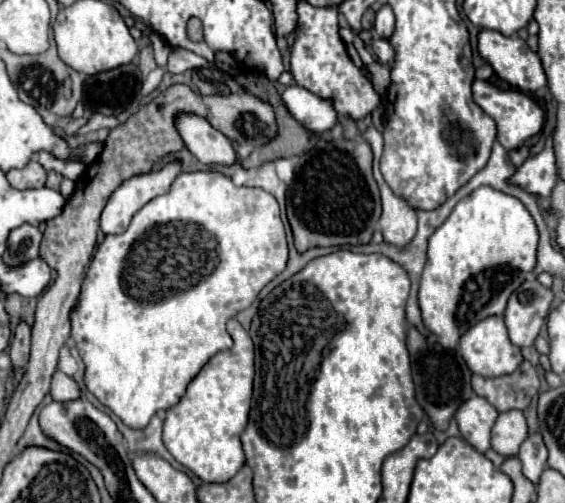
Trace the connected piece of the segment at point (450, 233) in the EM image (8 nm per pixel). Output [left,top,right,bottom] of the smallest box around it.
[420,187,538,349]

